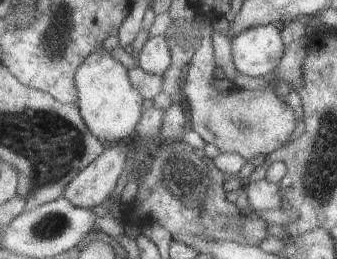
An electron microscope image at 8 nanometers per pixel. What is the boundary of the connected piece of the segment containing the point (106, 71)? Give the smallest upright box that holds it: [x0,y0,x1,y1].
[76,50,144,145]

